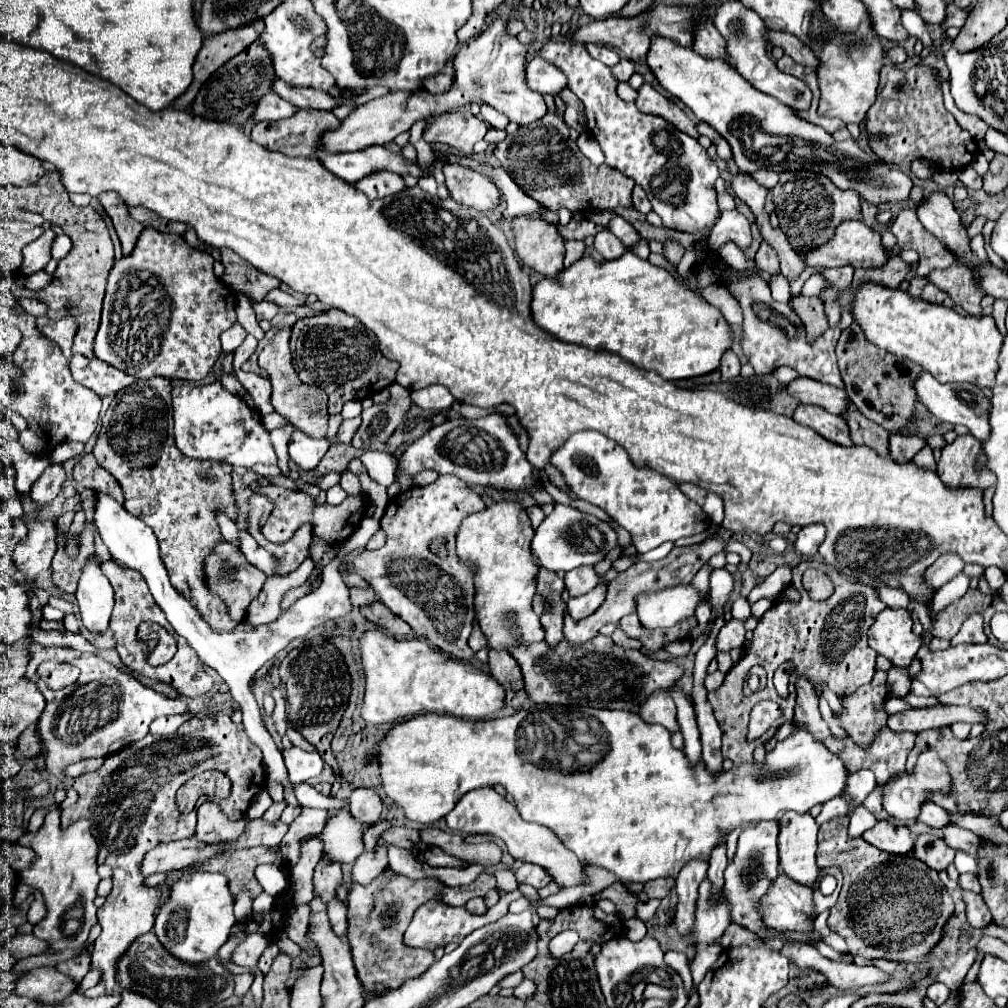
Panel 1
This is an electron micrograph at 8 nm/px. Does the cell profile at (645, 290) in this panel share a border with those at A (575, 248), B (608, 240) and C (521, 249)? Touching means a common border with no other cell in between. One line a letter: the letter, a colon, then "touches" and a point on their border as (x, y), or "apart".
A: touches (575, 262)
B: touches (612, 259)
C: touches (554, 278)

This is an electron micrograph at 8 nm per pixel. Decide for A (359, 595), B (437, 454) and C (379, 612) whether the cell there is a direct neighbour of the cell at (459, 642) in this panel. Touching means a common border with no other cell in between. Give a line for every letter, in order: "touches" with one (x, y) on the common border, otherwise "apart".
A: touches (374, 592)
B: touches (458, 478)
C: touches (397, 615)

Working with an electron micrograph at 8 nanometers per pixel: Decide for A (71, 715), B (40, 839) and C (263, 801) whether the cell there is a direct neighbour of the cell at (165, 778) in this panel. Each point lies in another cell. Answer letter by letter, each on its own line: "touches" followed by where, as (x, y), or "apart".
A: touches (127, 744)
B: touches (91, 830)
C: touches (252, 801)

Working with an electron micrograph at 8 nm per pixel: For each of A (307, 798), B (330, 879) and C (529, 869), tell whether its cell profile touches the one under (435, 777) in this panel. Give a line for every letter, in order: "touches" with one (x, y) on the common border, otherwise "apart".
A: apart
B: apart
C: apart

